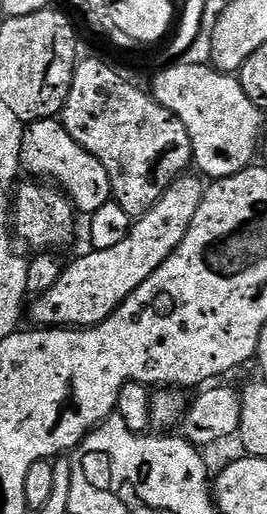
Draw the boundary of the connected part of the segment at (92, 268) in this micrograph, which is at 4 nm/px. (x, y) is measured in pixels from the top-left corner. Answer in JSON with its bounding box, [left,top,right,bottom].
[29,175,205,329]

